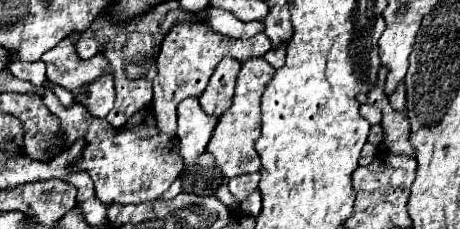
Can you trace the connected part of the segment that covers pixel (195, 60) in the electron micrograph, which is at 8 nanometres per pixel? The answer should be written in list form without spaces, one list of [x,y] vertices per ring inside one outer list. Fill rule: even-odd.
[[[191,22],[191,50],[187,48],[167,48],[163,50],[163,54],[157,58],[157,76],[153,80],[153,110],[157,116],[157,126],[161,134],[173,136],[177,126],[175,126],[175,110],[179,106],[181,100],[189,98],[189,96],[199,96],[203,94],[211,74],[215,72],[215,66],[225,58],[225,56],[233,56],[239,62],[245,62],[249,58],[255,56],[263,56],[267,50],[271,50],[271,42],[269,38],[261,32],[253,38],[247,40],[235,40],[223,34],[215,34],[215,30],[211,30],[211,26],[207,26],[207,22]]]

